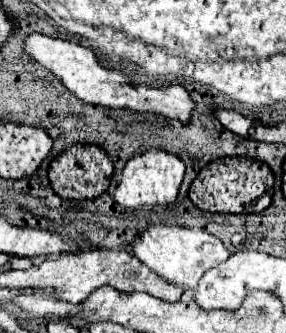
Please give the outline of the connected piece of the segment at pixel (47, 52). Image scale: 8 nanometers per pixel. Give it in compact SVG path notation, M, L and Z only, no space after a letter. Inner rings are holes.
M33 32L23 42L23 50L27 52L27 56L31 60L39 62L49 72L53 72L63 82L63 86L71 88L71 92L77 98L81 98L83 102L99 104L99 106L107 106L107 108L125 108L125 110L133 110L133 112L151 112L151 114L159 114L163 118L181 120L181 122L187 122L195 116L197 106L183 86L169 86L169 88L161 88L161 90L145 88L145 86L131 86L129 80L121 72L103 68L89 48L83 48L75 42Z

